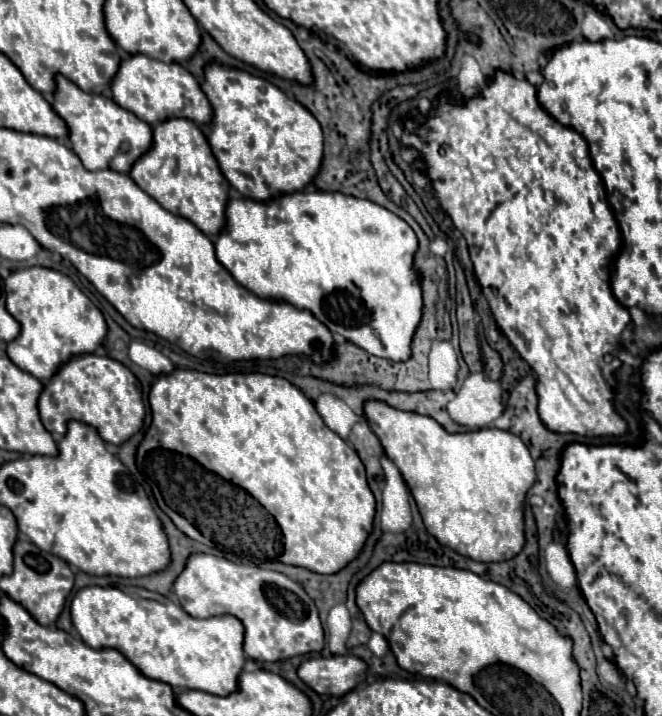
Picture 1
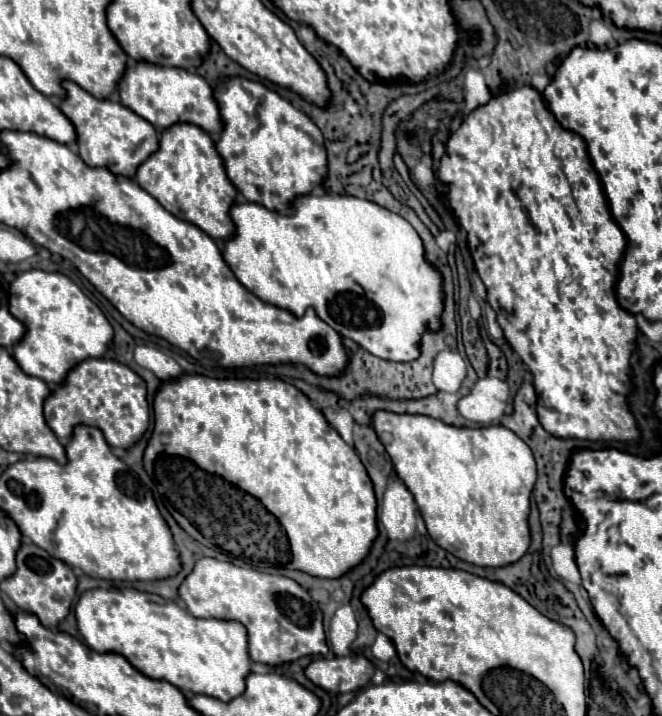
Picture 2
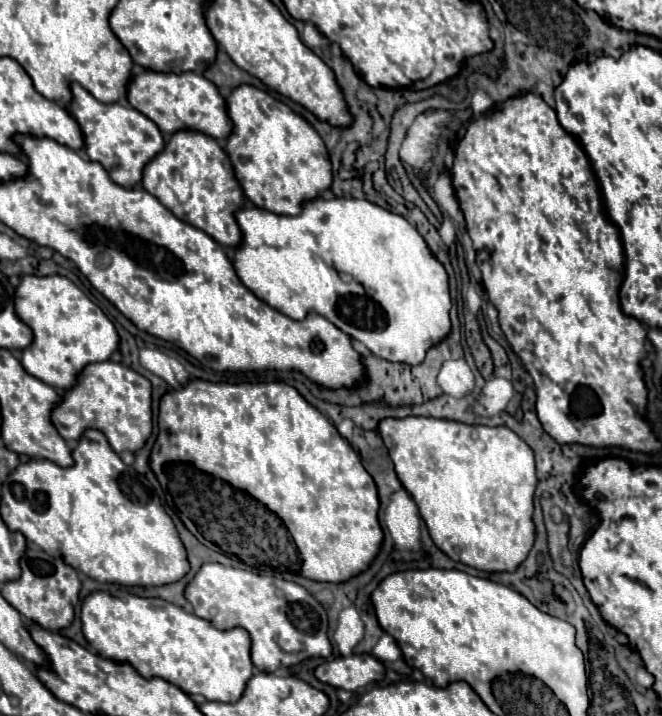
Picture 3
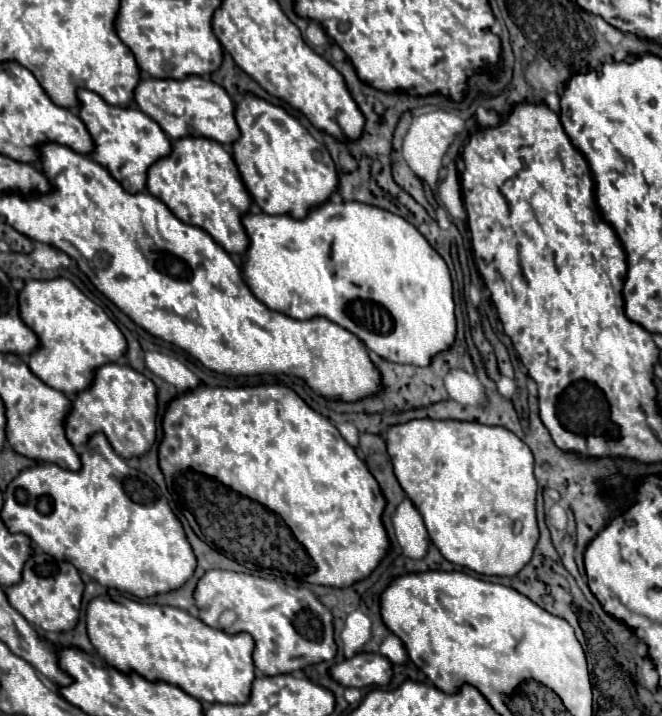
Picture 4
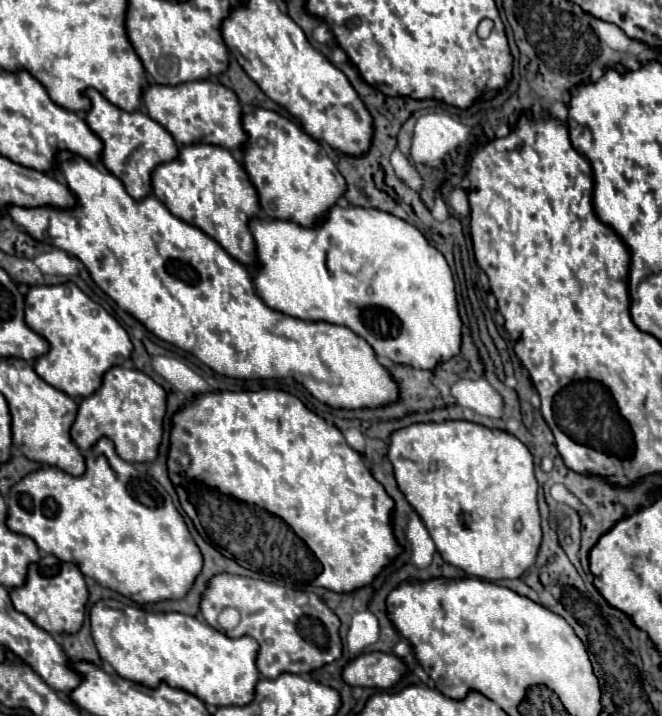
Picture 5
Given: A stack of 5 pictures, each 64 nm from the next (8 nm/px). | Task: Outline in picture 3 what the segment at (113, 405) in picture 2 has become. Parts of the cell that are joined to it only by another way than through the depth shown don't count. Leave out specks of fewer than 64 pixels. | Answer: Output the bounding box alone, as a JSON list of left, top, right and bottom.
[52,360,152,452]

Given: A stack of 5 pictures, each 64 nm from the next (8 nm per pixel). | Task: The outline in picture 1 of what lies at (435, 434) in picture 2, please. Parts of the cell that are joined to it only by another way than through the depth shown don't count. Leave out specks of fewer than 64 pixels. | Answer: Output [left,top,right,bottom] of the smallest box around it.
[364,400,536,562]

